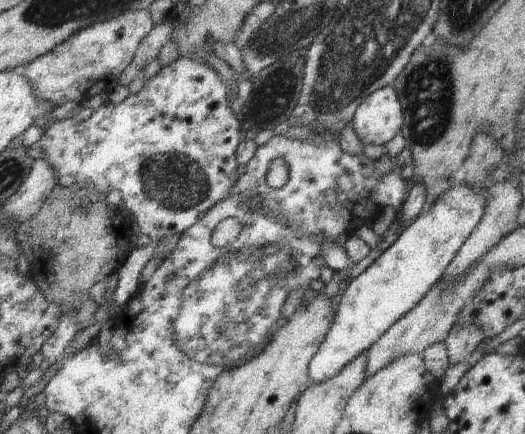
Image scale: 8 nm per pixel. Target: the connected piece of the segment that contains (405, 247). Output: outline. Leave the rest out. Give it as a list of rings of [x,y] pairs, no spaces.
[[[460,185],[459,187],[451,186],[449,190],[443,194],[434,205],[429,205],[426,208],[426,213],[420,216],[414,223],[411,223],[407,228],[404,228],[400,234],[398,240],[387,249],[363,274],[359,275],[350,284],[346,293],[344,294],[340,306],[337,310],[335,322],[332,329],[329,331],[328,337],[325,339],[324,345],[321,347],[317,356],[313,359],[310,366],[311,382],[314,383],[324,383],[336,376],[339,376],[343,369],[351,365],[356,358],[359,358],[363,353],[367,353],[395,326],[400,320],[405,318],[406,314],[409,314],[412,310],[415,310],[425,300],[425,297],[431,292],[435,285],[438,284],[440,278],[443,276],[444,272],[447,270],[449,264],[452,262],[452,258],[460,252],[460,248],[464,245],[464,242],[468,240],[473,229],[479,225],[480,220],[484,216],[486,209],[486,188],[481,193],[474,193],[467,185]]]

